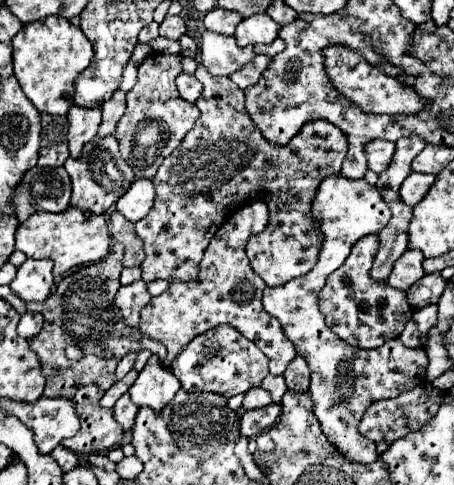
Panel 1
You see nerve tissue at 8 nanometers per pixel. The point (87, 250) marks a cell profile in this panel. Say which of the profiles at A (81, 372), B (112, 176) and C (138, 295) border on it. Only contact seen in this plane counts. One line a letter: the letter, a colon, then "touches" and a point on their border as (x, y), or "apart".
A: touches (89, 263)
B: touches (86, 211)
C: apart

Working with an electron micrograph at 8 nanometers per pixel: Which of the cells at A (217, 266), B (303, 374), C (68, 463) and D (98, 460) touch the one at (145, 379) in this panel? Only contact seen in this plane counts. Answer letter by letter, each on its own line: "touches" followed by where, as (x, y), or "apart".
A: touches (164, 363)
B: apart
C: apart
D: apart

